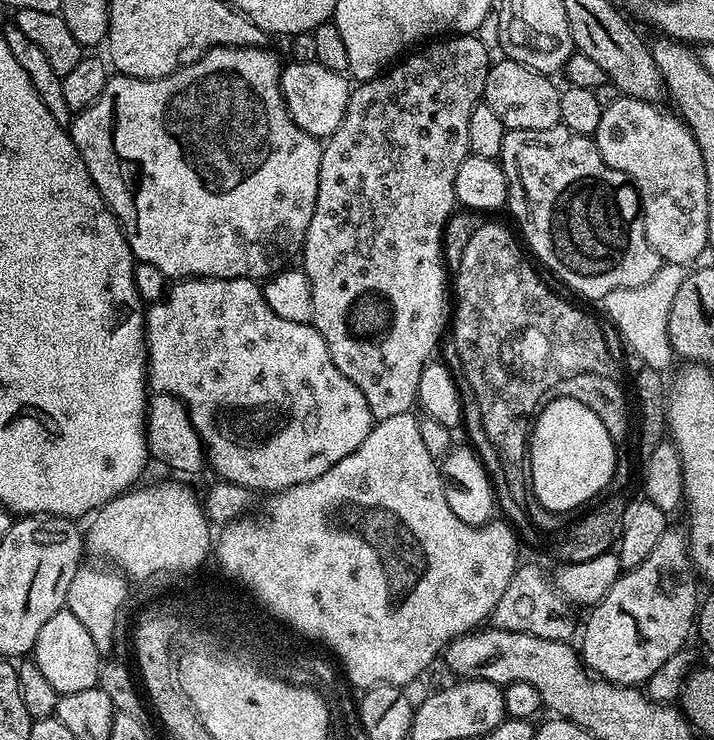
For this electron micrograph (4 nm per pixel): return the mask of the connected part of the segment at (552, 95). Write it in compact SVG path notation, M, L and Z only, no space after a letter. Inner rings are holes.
M500 58L488 69L482 100L494 110L494 114L498 114L498 118L502 118L505 129L550 130L560 124L562 114L561 89L556 88L554 81L552 76L544 76L518 62Z

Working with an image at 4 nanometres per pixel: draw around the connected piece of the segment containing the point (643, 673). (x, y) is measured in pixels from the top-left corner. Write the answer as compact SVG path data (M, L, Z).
M675 528L663 532L646 562L621 571L614 586L589 611L588 621L583 621L578 651L584 667L599 679L621 686L643 685L670 654L687 645L698 615L697 581L690 575L687 535Z

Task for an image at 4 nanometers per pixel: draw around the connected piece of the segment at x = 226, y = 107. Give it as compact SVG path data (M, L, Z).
M264 46L258 48L209 48L206 55L202 58L198 58L178 70L174 70L174 74L163 76L162 78L154 78L153 80L139 80L133 76L121 76L119 74L109 75L102 94L98 94L98 98L94 103L73 115L70 125L70 135L74 146L78 150L78 154L82 154L82 162L86 162L86 170L90 170L90 178L94 182L96 189L100 191L100 197L108 203L108 208L114 213L116 221L119 222L121 230L124 231L124 236L128 239L128 245L130 246L132 255L136 257L139 263L158 266L158 270L162 270L162 274L165 278L195 278L205 276L206 278L214 278L215 280L246 278L247 280L264 282L281 271L281 269L287 265L284 263L286 263L295 252L297 255L304 247L306 230L310 226L310 218L314 218L314 206L318 198L318 170L322 166L322 144L317 137L306 134L306 130L299 128L294 122L294 118L290 118L290 114L286 110L286 102L282 98L282 90L280 89L282 60L279 60L274 53L267 52L266 49L267 47Z

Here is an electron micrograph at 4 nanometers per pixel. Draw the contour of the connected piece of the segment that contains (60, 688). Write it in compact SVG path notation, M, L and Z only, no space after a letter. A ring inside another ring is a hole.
M62 610L46 621L46 626L42 626L36 639L34 659L38 670L42 670L50 686L54 686L61 696L74 694L78 690L90 690L98 685L102 654L94 646L90 630L86 630L86 626L82 626L72 612Z

